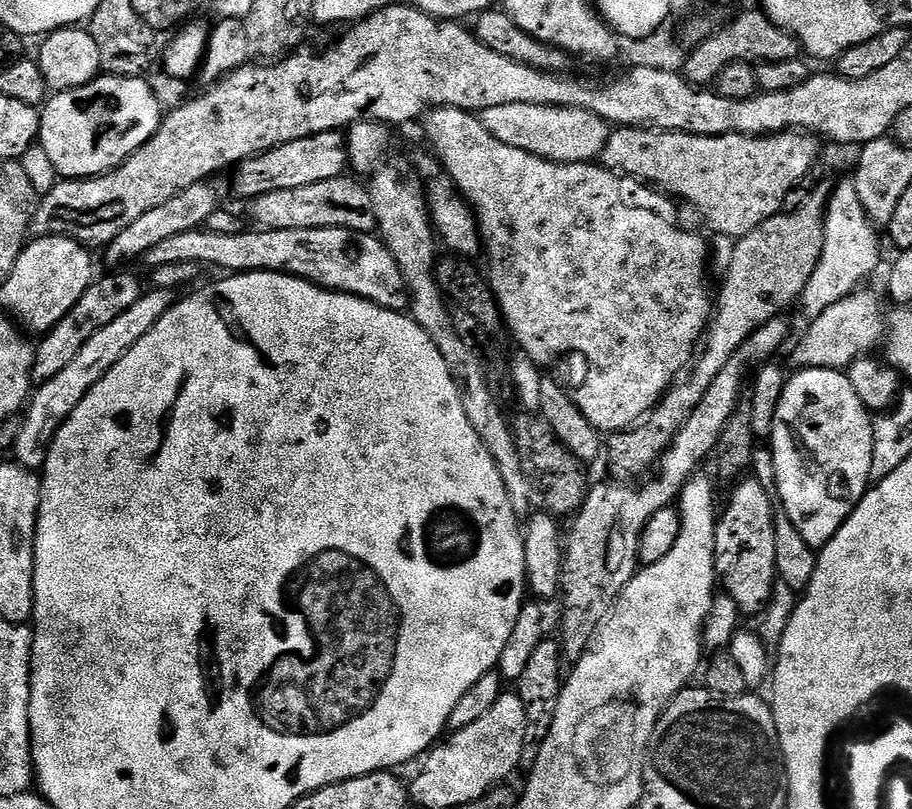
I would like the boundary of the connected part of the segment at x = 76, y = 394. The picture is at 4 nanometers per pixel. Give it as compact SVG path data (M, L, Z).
M167 288L145 291L138 298L138 302L134 302L134 306L130 306L130 310L126 310L126 314L118 314L118 318L114 318L114 322L102 326L102 330L98 330L98 334L94 334L94 338L90 338L90 342L86 342L86 346L82 346L82 350L78 350L77 356L71 360L70 366L66 366L66 370L54 374L52 380L43 381L31 393L26 405L28 417L23 423L19 423L16 433L15 463L20 464L23 468L43 469L51 442L56 437L56 432L60 429L61 424L67 420L68 415L80 405L82 398L86 398L86 394L93 386L132 349L134 342L138 342L138 338L142 338L142 334L150 334L150 330L156 325L158 318L162 318L162 314L169 312L173 303L173 293Z

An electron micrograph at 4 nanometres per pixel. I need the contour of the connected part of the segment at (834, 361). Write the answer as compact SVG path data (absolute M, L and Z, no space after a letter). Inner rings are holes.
M857 290L851 292L842 302L830 306L821 316L815 317L808 328L808 333L800 340L800 345L792 352L792 360L797 369L835 368L847 369L849 364L871 353L872 348L880 344L880 319L884 312L880 309L880 300L872 292Z

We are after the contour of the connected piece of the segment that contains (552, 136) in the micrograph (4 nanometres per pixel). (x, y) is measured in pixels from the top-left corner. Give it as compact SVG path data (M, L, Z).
M511 104L495 108L494 116L496 124L494 123L492 133L498 138L498 142L506 142L506 146L518 146L518 150L526 150L530 154L559 164L586 164L599 161L610 135L608 121L590 110L581 108Z

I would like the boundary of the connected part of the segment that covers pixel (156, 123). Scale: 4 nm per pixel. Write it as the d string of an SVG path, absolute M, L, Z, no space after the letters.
M101 74L86 86L49 95L40 112L38 142L46 154L50 154L50 162L54 162L61 177L86 180L89 176L102 176L105 172L111 172L128 156L133 156L160 129L160 104L146 81L147 79L134 76Z

